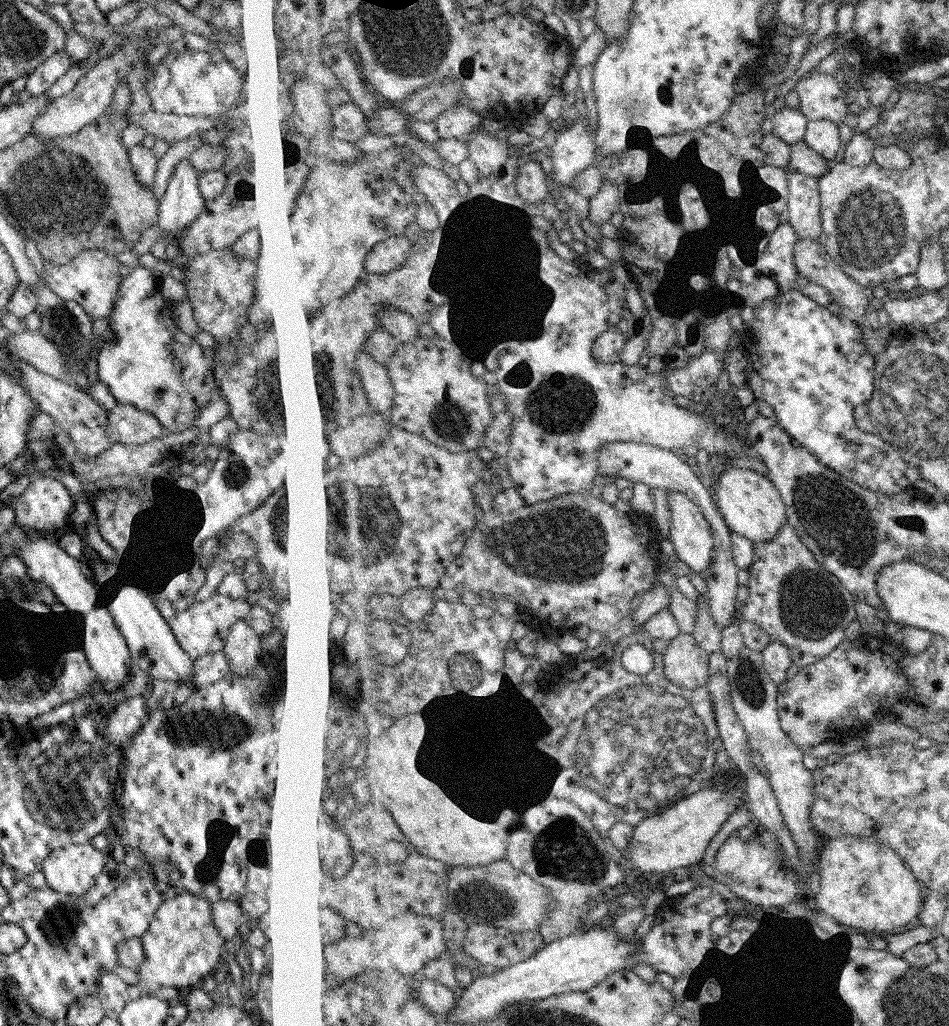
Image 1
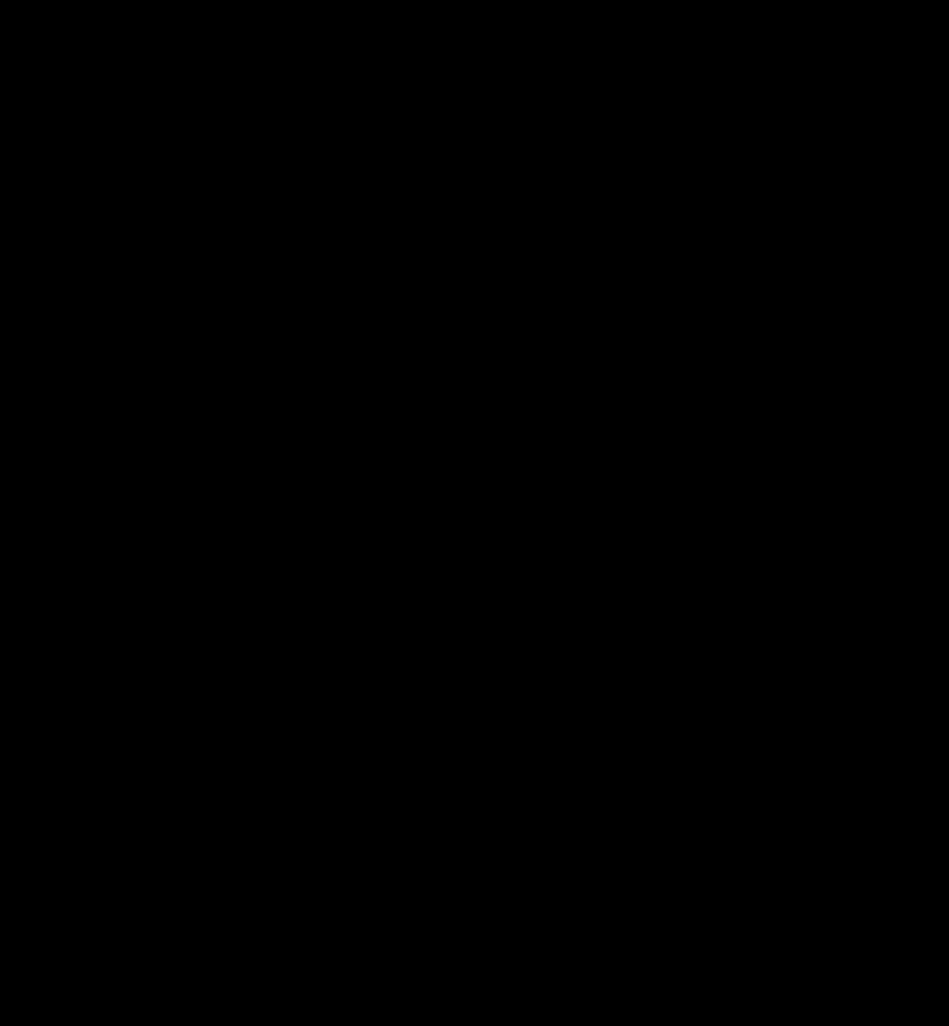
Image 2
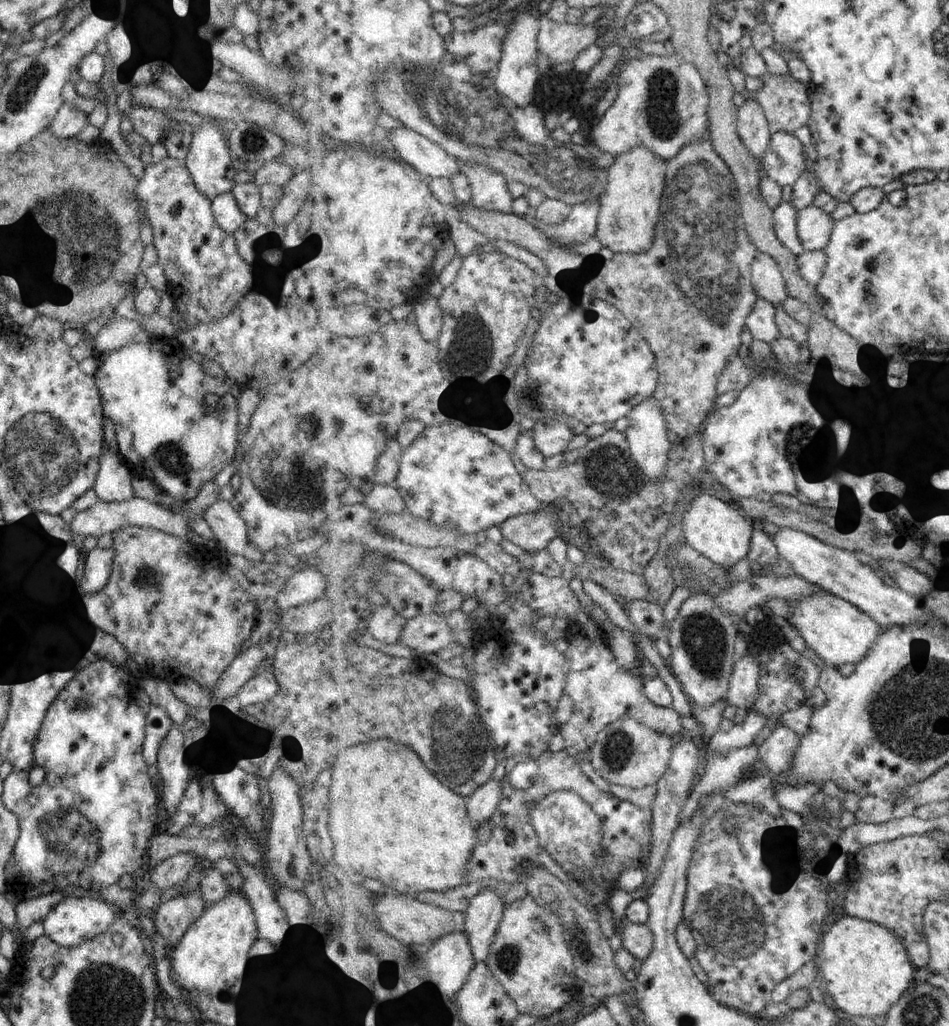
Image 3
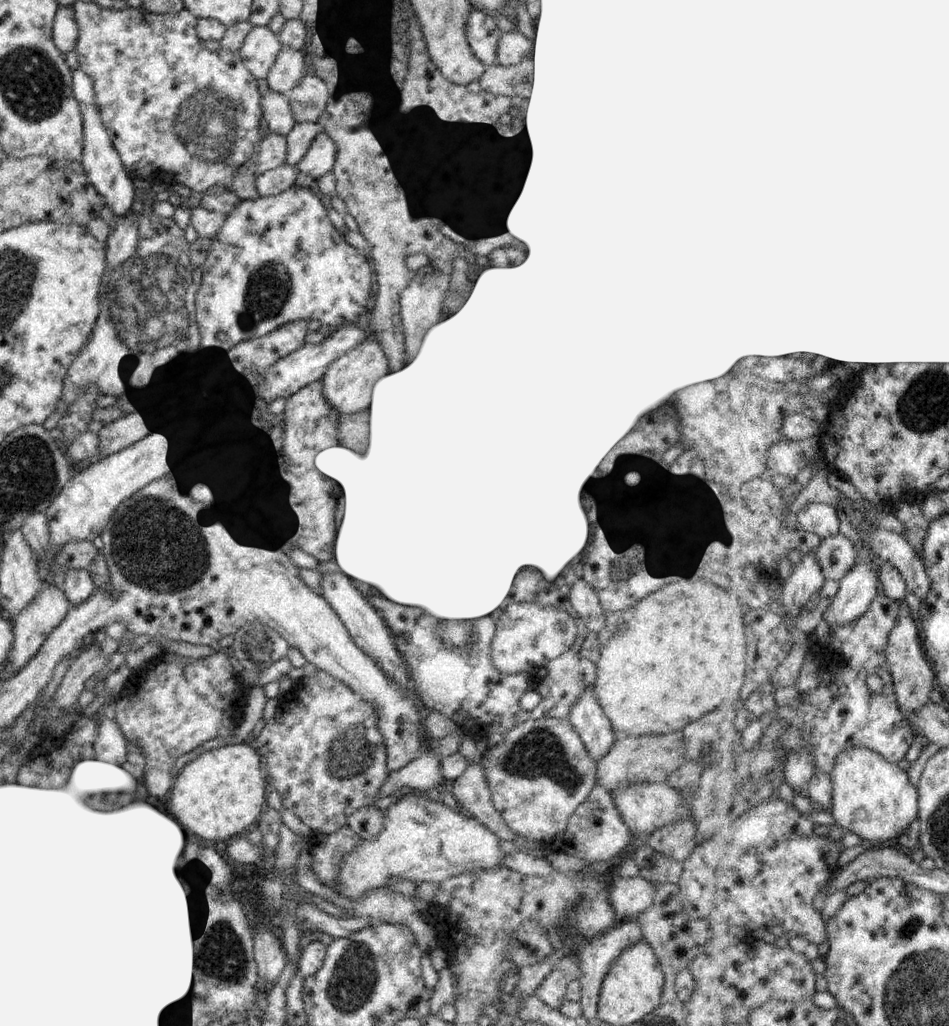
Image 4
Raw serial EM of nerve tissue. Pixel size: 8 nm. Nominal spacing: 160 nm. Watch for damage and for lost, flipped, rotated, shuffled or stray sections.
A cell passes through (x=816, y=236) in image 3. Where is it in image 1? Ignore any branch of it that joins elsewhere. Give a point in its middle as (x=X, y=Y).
(x=823, y=136)

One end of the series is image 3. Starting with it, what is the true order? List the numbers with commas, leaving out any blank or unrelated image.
3, 4, 1

